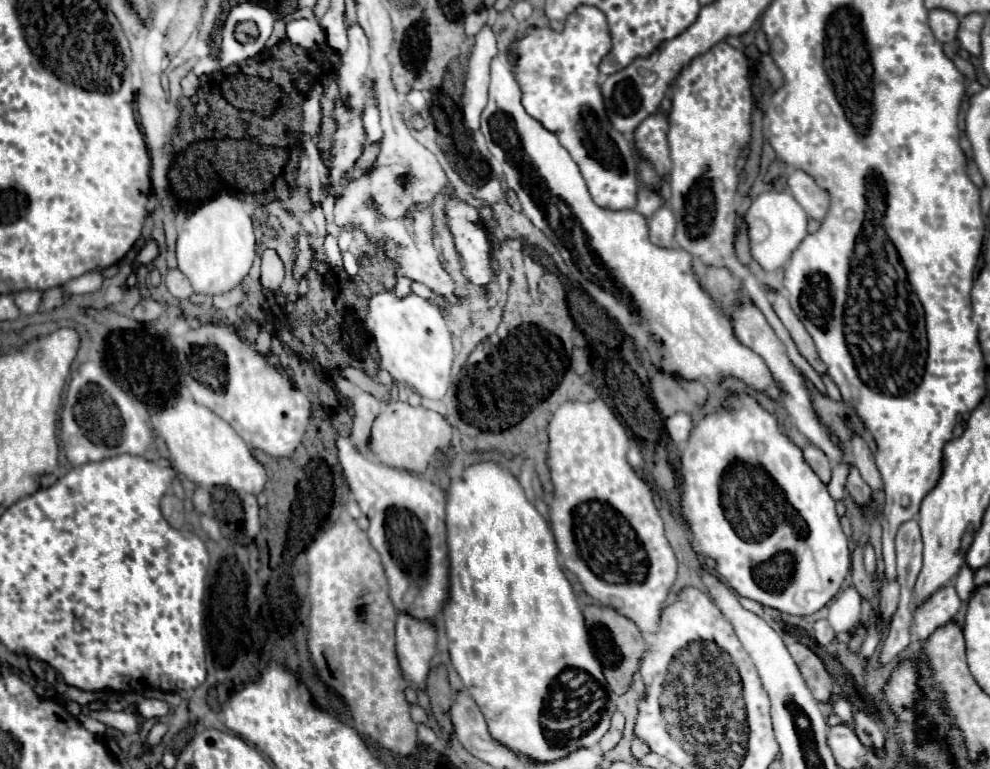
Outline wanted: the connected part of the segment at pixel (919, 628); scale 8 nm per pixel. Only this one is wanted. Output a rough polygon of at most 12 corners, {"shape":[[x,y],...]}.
{"shape":[[943,587],[913,611],[915,633],[927,639],[949,623],[961,599]]}

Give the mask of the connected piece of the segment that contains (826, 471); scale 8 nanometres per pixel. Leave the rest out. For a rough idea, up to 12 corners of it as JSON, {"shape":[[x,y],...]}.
{"shape":[[815,445],[803,447],[807,463],[823,483],[831,479],[827,455]]}

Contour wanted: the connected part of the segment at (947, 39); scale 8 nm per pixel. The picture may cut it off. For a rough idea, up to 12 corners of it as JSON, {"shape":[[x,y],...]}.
{"shape":[[929,11],[929,27],[939,43],[957,39],[959,19],[951,11]]}

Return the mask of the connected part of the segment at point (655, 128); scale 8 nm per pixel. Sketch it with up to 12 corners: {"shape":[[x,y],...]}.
{"shape":[[667,113],[635,129],[635,147],[665,177],[671,171]]}

